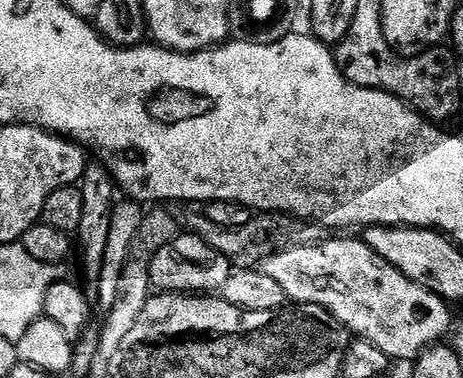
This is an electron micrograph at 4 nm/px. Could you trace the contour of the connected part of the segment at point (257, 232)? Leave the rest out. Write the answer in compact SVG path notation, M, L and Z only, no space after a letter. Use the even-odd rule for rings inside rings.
M267 211L254 214L247 225L239 225L239 229L223 229L205 218L198 218L196 234L205 239L234 268L252 267L260 268L272 255L278 255L291 249L300 247L310 247L316 243L323 243L327 238L326 228L321 224L312 222L308 219L301 219L298 215L284 215L281 211Z

